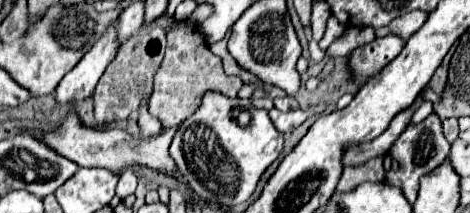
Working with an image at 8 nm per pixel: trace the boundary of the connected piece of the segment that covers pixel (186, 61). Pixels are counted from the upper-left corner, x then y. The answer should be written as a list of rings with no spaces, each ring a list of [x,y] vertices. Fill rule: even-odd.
[[[178,25],[166,33],[168,47],[164,61],[154,77],[154,93],[148,103],[148,111],[152,117],[160,119],[162,127],[178,127],[188,113],[192,113],[206,91],[220,91],[228,97],[236,97],[242,89],[244,81],[236,75],[226,75],[222,67],[222,59],[216,57],[208,45],[204,45],[204,35],[200,33],[198,25]]]

